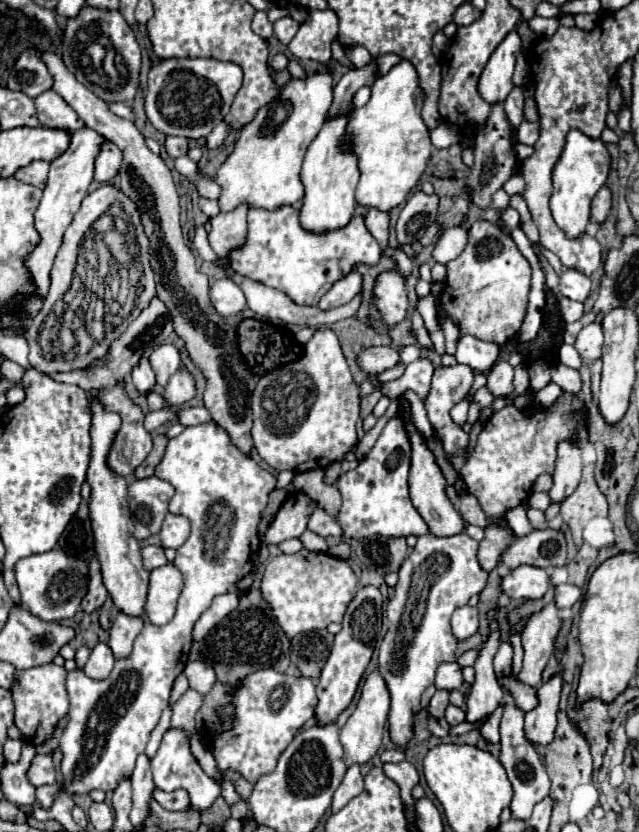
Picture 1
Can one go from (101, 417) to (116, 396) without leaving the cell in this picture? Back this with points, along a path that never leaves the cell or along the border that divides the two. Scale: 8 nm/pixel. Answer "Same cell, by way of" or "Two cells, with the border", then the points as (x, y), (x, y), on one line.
Two cells, with the border (89, 394), (98, 397), (107, 409), (118, 412), (122, 419), (120, 431), (116, 434), (107, 459), (110, 468), (114, 471)

